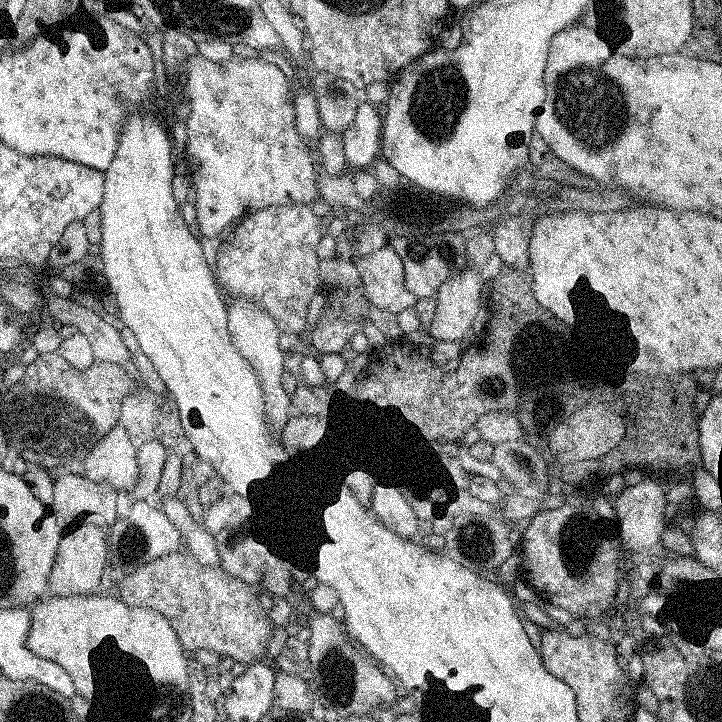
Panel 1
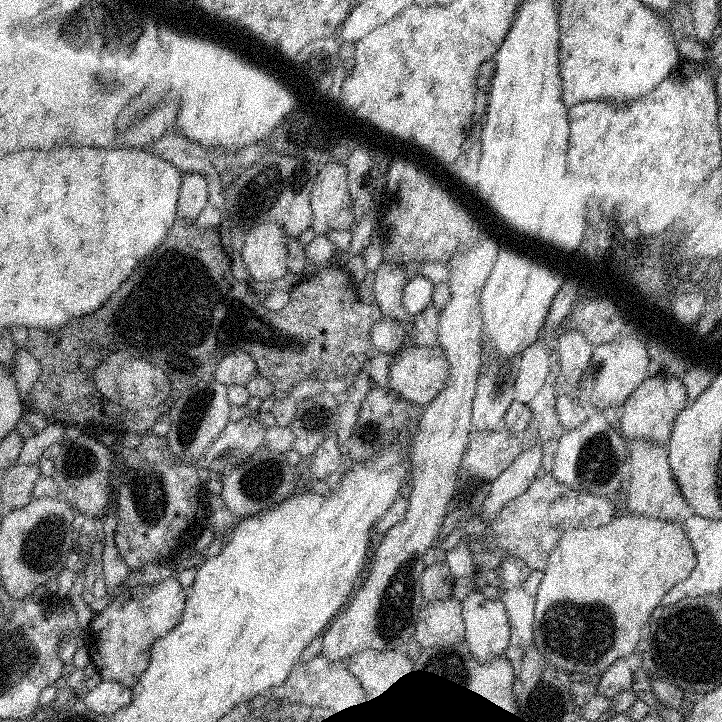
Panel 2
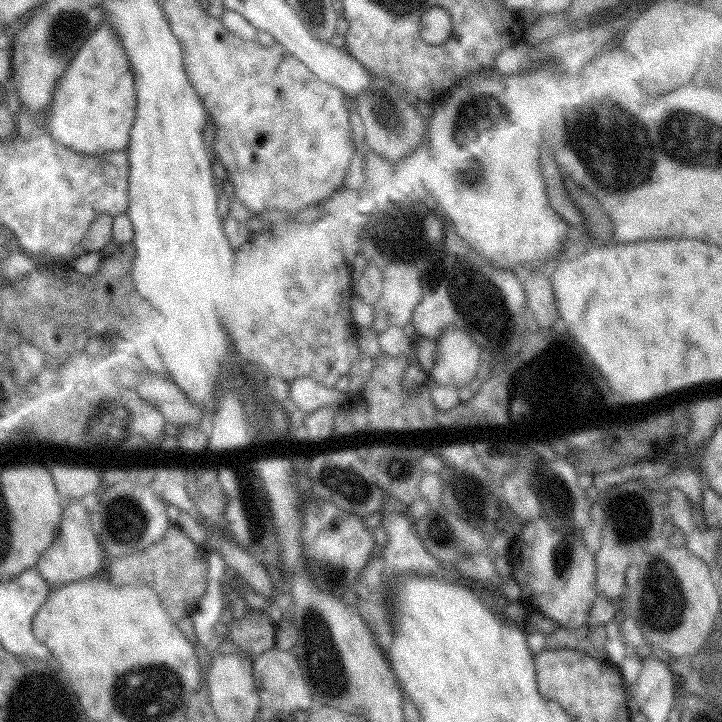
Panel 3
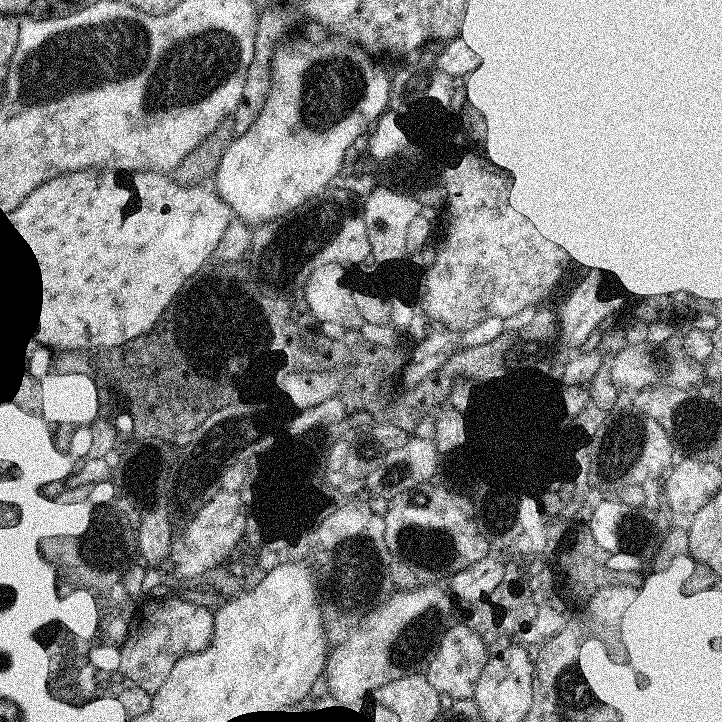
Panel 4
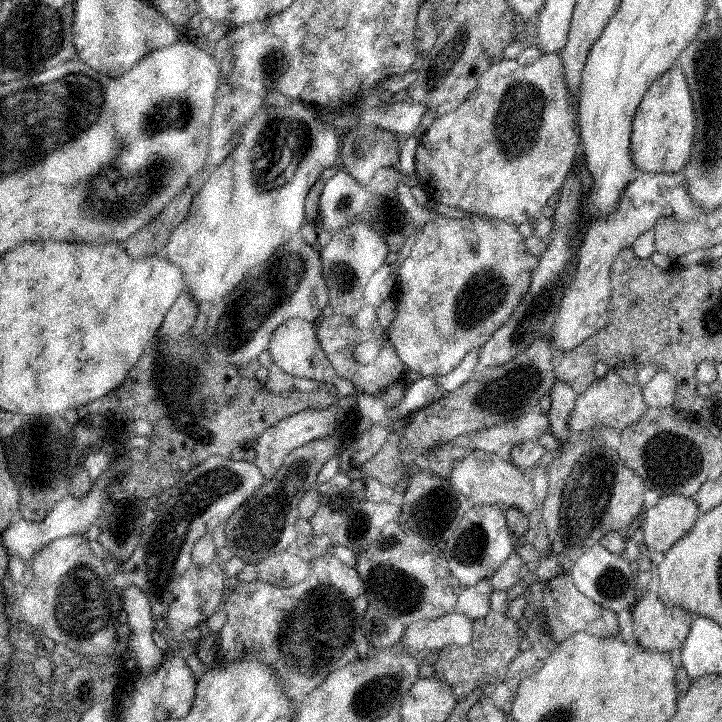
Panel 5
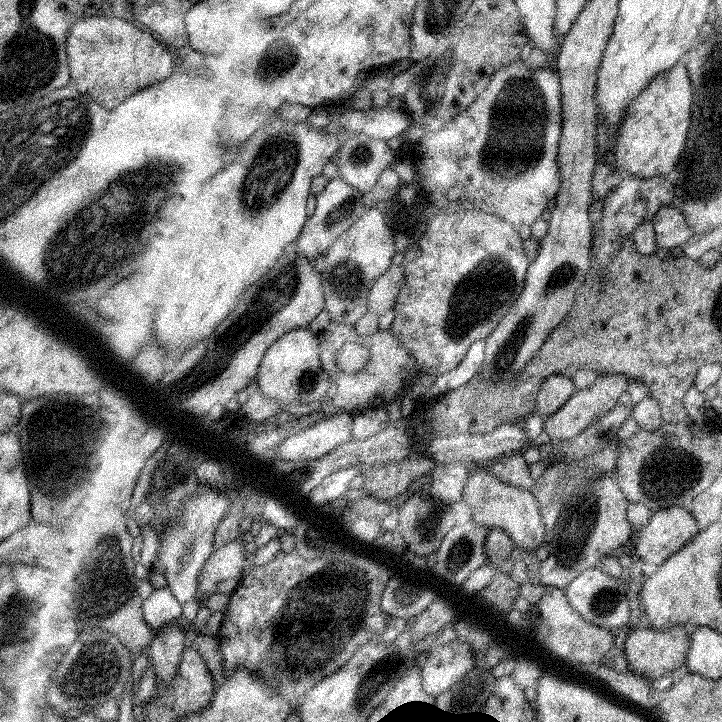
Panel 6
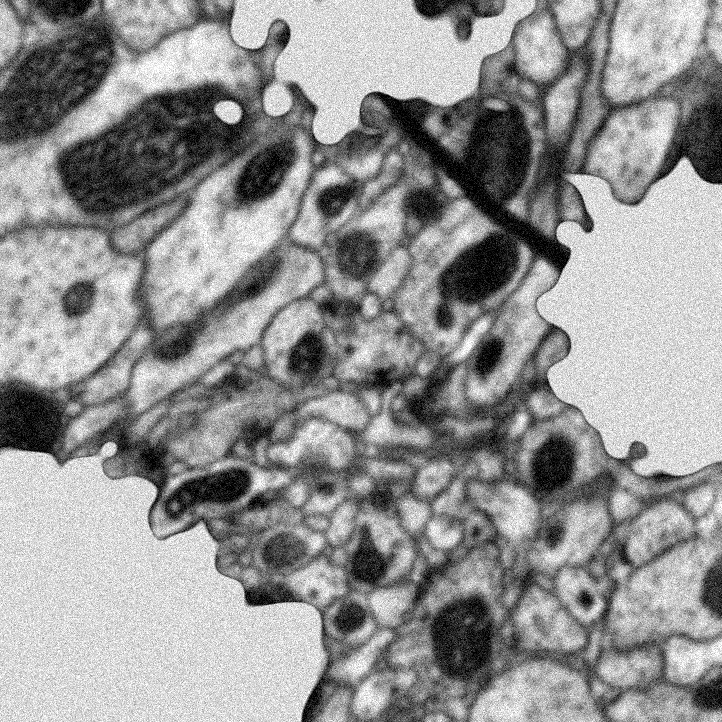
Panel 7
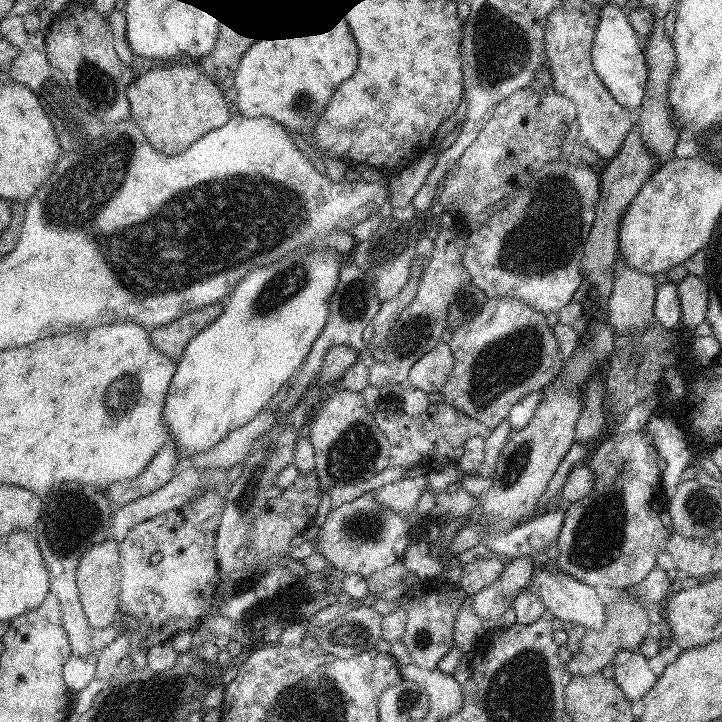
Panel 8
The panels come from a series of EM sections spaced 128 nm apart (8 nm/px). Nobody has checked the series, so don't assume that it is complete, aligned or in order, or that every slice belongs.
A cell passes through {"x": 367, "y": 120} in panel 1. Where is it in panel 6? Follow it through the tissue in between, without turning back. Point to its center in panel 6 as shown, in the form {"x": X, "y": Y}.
{"x": 338, "y": 207}

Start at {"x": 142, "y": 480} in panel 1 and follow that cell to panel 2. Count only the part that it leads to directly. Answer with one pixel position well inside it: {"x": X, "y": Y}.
{"x": 575, "y": 355}

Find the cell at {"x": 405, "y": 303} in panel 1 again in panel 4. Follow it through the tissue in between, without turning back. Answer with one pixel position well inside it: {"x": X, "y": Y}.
{"x": 390, "y": 213}

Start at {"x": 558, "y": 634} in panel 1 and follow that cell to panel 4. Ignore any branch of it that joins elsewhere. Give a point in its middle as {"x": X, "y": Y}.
{"x": 163, "y": 631}

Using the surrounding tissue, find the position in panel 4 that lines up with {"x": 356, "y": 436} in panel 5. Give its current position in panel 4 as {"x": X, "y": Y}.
{"x": 392, "y": 390}

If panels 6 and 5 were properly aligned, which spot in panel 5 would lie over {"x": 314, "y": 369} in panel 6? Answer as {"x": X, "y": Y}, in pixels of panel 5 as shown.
{"x": 325, "y": 360}

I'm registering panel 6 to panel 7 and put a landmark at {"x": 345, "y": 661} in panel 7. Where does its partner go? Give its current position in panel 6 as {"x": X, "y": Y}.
{"x": 410, "y": 641}

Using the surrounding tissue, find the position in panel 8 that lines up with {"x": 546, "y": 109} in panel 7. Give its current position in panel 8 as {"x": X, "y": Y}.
{"x": 598, "y": 164}

